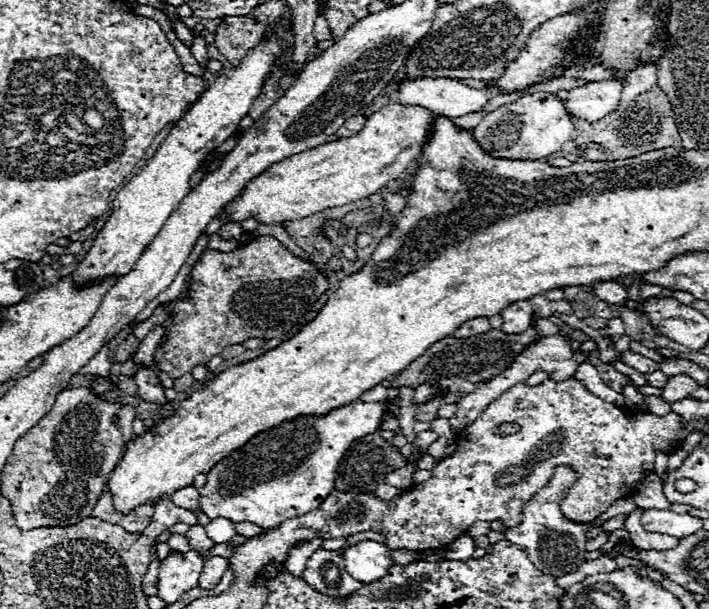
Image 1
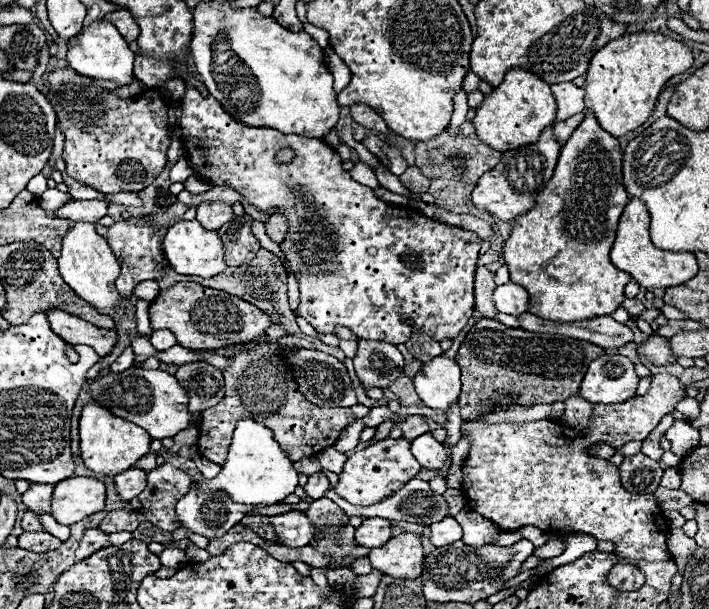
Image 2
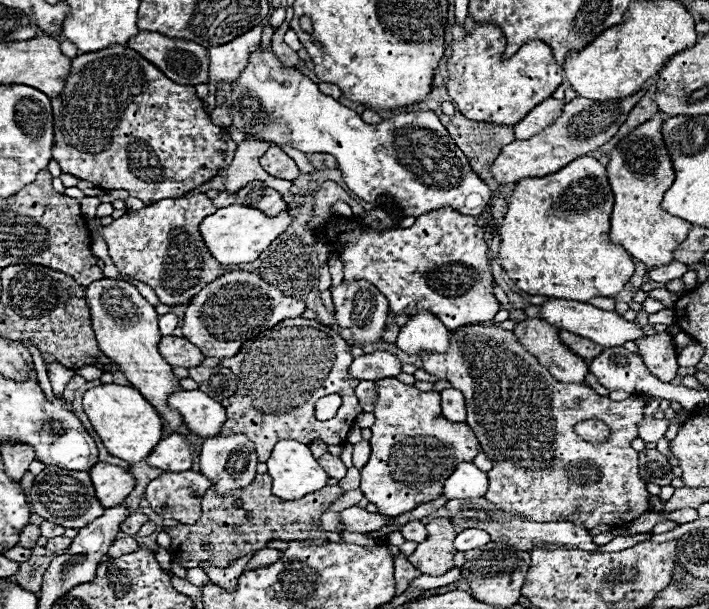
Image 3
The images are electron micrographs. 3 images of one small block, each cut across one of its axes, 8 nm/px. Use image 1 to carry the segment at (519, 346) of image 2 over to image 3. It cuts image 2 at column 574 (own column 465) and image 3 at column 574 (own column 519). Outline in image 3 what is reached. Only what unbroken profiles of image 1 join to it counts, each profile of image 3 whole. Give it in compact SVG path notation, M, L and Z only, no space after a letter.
M560 332L560 340L562 340L562 344L568 348L568 350L572 350L576 356L580 356L582 360L586 360L586 362L590 362L590 360L594 360L598 354L602 354L604 352L604 348L600 348L600 344L596 344L596 342L592 342L592 340L584 340L582 336L576 336L576 334L572 334L572 332Z

